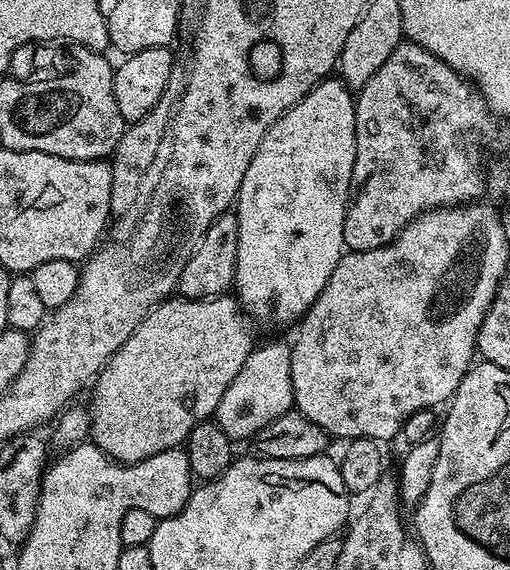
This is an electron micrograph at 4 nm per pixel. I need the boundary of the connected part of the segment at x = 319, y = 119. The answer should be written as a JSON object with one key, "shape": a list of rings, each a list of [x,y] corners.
{"shape":[[[339,78],[321,80],[302,102],[286,110],[286,114],[266,130],[258,154],[250,158],[250,167],[246,169],[246,178],[242,178],[240,195],[234,205],[238,222],[234,292],[249,317],[295,325],[304,319],[318,294],[322,294],[330,282],[330,274],[334,274],[334,266],[338,266],[346,252],[344,219],[354,188],[355,161],[356,102],[348,85]]]}

